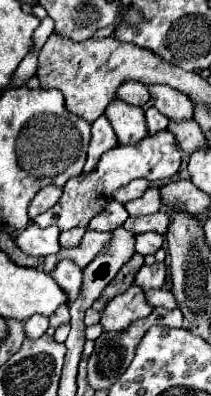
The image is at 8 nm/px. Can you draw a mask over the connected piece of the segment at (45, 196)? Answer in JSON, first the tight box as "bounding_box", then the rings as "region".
{"bounding_box":[29,186,61,218],"region":[[[45,186],[41,192],[37,192],[33,202],[29,204],[29,218],[37,218],[39,214],[43,214],[51,206],[55,206],[59,198],[61,198],[61,188]]]}

